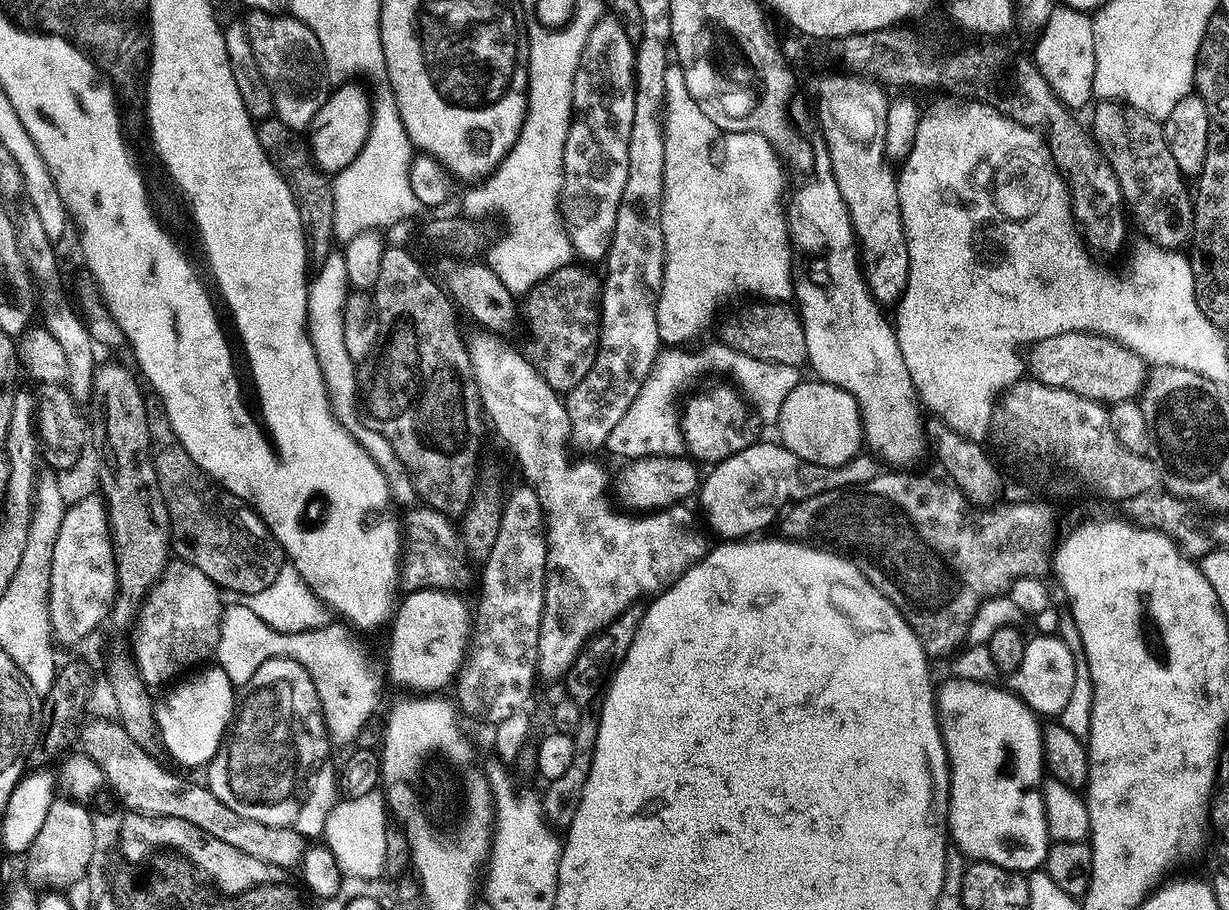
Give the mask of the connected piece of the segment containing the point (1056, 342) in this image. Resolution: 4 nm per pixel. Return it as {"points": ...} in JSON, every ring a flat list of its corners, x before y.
{"points":[[1067,332,1066,334,1054,334,1054,338,1042,338,1037,340,1035,344,1031,345,1029,356,1026,356,1026,364,1028,360,1028,368,1031,379,1036,380,1039,384,1045,384,1051,388,1065,388,1074,394,1078,394,1087,400,1097,401,1105,406,1120,406,1128,402,1128,394,1135,394,1136,397,1141,395,1142,389,1136,384,1138,380,1147,381,1149,378,1149,369,1146,367,1146,361,1138,354,1134,354,1126,346,1122,346,1118,341,1110,339,1108,336,1098,336,1095,332]]}

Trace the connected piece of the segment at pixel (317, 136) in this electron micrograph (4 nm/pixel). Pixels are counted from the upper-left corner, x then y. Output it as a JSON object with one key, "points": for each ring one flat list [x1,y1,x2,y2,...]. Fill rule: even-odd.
{"points":[[349,82,339,85,312,120,311,132,313,132,312,136,310,135,312,159,325,174,335,174,350,166,358,158,367,142,372,118,370,96,367,96,356,84,358,83]]}

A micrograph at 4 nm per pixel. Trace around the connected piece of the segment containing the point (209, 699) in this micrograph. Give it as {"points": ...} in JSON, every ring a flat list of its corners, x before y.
{"points":[[218,666,208,667,201,667,192,674,197,676,184,678,189,680,181,679,175,685,177,688,166,693,164,701,155,705,156,726,162,748,164,744,165,750,180,764,204,766,215,758,238,707,238,696,232,693,235,692,234,686,228,675]]}

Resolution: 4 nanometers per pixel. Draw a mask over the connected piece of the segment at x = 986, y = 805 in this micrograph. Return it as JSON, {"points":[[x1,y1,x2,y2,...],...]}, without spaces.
{"points":[[948,678,948,681,941,688,939,685,938,691,935,693,936,718,940,722,940,736,944,740,944,749,948,755,948,830,951,843,959,848,965,857,971,858,973,861,985,860,994,866,1002,866,1011,872,1031,874,1043,865,1044,859,1048,857,1050,847,1048,823,1044,817,1044,798,1041,788,1042,777,1046,772,1043,738,1041,736,1042,724,1037,714,1028,708,1015,692,1001,688,996,684,966,682,965,680]]}

